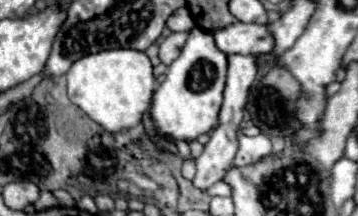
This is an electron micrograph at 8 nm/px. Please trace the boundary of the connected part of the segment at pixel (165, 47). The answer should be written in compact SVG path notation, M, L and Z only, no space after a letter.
M171 32L171 34L159 44L159 60L161 60L165 66L169 66L169 64L179 56L185 40L187 40L187 32L181 32L181 34Z

